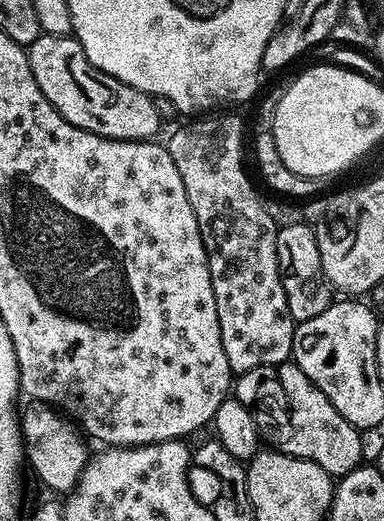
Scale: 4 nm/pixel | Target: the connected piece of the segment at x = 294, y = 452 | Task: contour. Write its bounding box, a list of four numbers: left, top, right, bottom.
[278,360,362,480]

